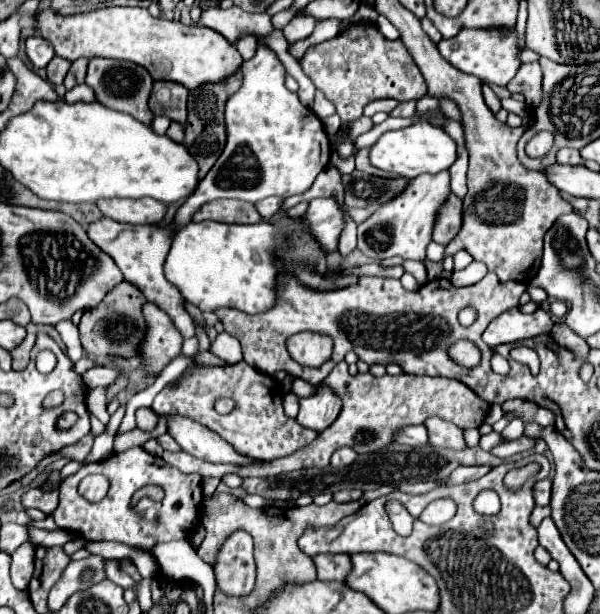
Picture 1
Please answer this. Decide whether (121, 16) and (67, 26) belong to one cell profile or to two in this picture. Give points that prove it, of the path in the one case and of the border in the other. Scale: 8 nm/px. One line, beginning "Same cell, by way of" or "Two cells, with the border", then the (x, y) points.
Same cell, by way of (94, 24)

